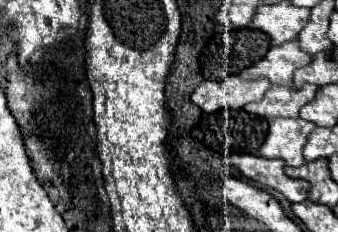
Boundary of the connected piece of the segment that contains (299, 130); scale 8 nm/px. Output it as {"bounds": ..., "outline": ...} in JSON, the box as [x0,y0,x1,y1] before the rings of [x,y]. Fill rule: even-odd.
{"bounds":[260,118,316,166],"outline":[[[274,118],[268,130],[268,138],[260,148],[260,156],[282,158],[288,166],[302,166],[302,148],[314,128],[316,126],[312,122],[302,118]]]}

